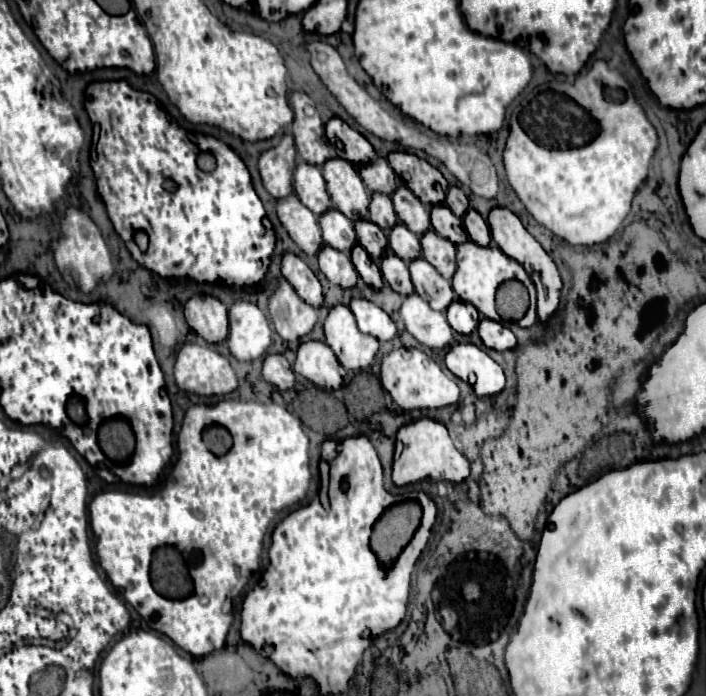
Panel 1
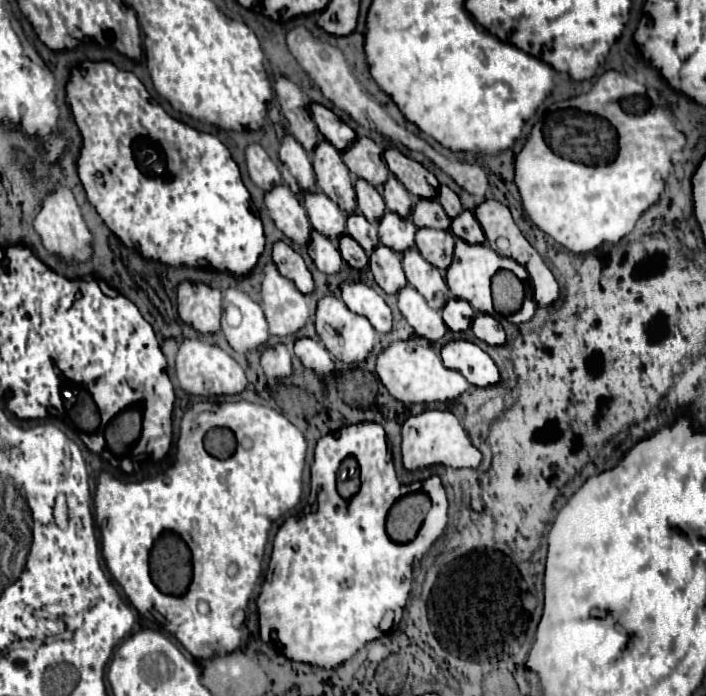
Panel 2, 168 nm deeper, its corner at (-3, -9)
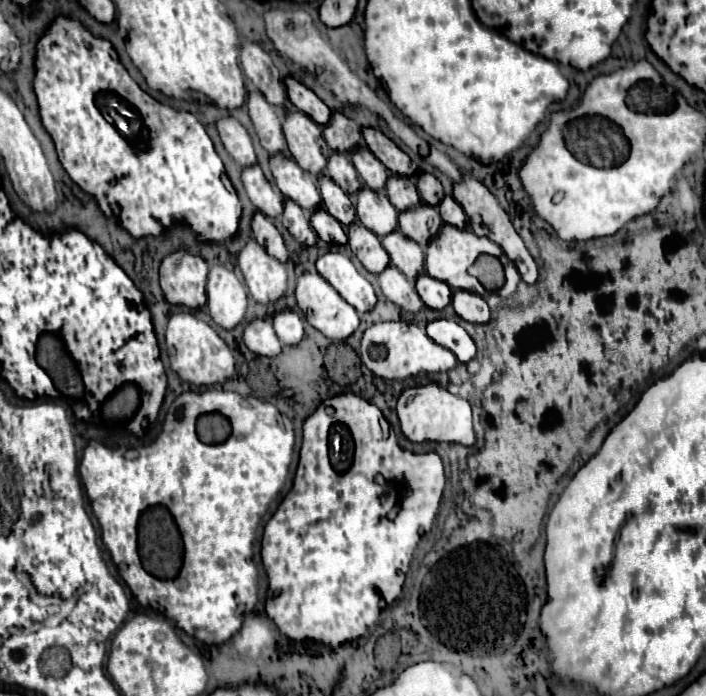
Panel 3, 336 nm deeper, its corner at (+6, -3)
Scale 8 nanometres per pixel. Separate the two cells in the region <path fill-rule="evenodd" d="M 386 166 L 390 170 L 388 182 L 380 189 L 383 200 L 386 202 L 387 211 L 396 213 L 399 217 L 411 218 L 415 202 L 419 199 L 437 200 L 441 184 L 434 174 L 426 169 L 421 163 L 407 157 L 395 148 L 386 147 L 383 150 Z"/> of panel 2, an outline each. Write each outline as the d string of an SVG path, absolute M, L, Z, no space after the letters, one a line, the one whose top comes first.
M384 148L383 155L390 172L417 200L437 200L441 184L431 171L395 148Z
M390 172L388 182L380 189L383 200L386 202L387 211L396 213L399 217L411 218L417 198L410 194L401 181Z

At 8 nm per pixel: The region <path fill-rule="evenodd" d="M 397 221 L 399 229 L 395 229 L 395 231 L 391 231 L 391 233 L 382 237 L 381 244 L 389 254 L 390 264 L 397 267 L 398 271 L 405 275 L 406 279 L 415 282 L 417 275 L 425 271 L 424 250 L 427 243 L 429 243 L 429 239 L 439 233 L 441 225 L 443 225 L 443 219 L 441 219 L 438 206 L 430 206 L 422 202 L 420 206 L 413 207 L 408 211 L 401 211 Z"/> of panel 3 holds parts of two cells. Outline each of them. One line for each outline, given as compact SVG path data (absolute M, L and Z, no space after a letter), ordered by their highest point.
M424 202L408 211L401 211L397 221L399 230L417 242L423 250L426 249L429 239L435 237L443 225L439 207Z
M399 229L382 237L381 244L389 254L390 264L397 267L409 281L415 282L417 275L425 271L423 248Z

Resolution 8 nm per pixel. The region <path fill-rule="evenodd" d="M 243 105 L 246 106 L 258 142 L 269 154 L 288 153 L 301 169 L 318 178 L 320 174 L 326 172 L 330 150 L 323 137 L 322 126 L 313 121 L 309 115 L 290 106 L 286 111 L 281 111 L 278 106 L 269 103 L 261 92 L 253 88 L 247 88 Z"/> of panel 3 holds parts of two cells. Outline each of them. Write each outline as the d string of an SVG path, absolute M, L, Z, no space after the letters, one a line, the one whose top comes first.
M247 88L243 104L252 121L258 142L269 154L287 153L283 136L283 111L265 99L261 92Z
M289 106L283 111L282 128L287 153L295 163L315 177L324 174L330 150L323 137L322 126L306 113Z

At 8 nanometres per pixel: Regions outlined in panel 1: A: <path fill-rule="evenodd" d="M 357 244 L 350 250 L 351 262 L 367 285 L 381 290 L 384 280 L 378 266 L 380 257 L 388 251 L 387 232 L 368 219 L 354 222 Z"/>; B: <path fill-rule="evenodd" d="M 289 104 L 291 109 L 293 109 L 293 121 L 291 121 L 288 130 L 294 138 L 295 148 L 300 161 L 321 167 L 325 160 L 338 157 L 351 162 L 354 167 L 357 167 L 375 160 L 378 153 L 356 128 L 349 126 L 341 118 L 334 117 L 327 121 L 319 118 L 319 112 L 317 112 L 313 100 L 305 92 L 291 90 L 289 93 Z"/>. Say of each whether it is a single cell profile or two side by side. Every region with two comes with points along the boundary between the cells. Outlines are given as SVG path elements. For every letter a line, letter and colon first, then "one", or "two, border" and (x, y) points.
A: two, border (357, 243), (367, 252), (377, 261)
B: two, border (324, 121), (323, 132), (334, 148), (336, 156)

